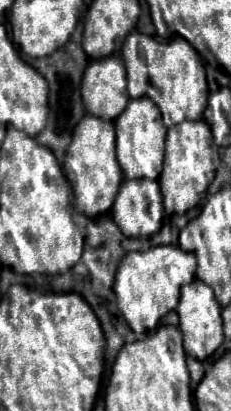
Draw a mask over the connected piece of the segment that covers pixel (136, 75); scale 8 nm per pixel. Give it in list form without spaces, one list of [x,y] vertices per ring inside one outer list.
[[[131,33],[123,45],[123,61],[127,67],[129,95],[149,97],[161,109],[162,121],[173,127],[185,119],[201,119],[209,89],[205,81],[205,67],[199,53],[179,35],[161,41],[143,33]]]

